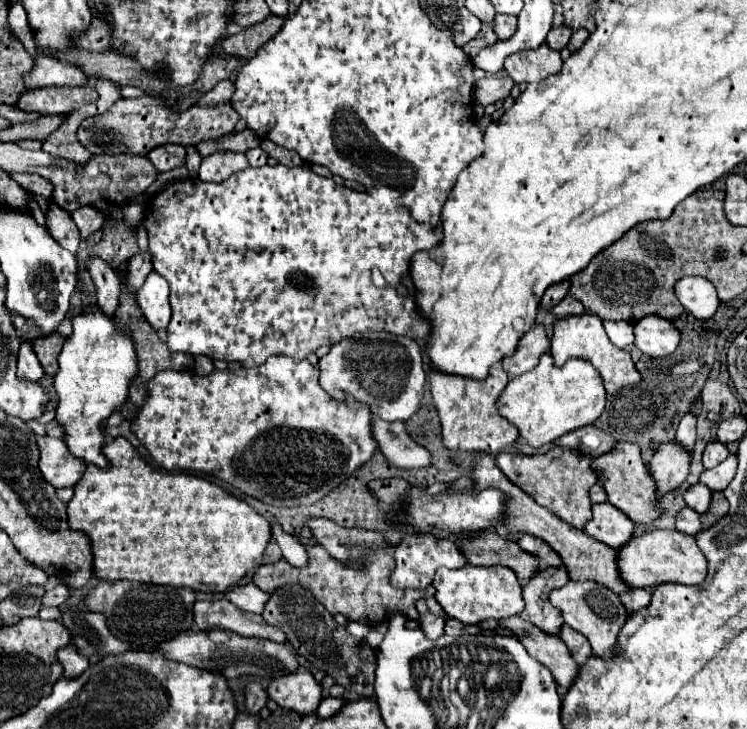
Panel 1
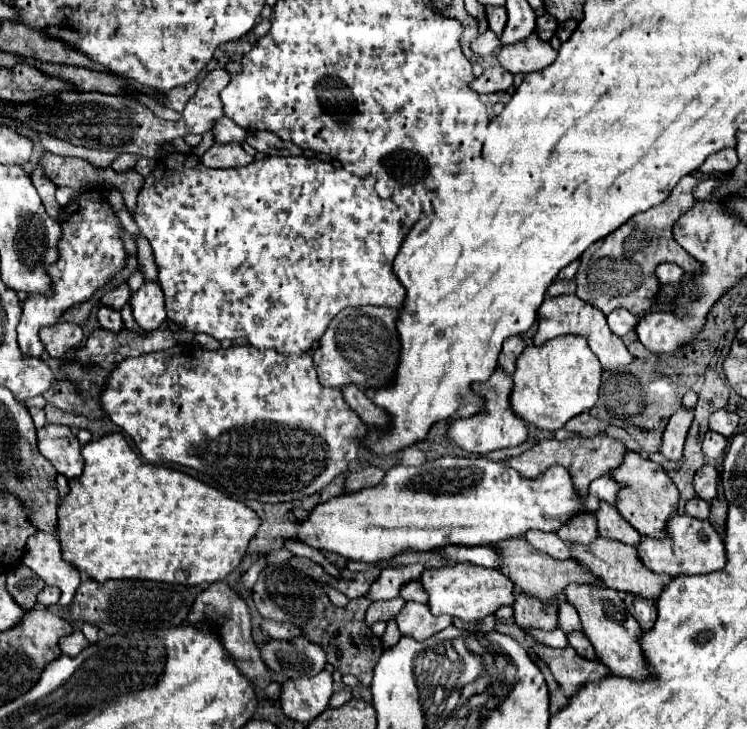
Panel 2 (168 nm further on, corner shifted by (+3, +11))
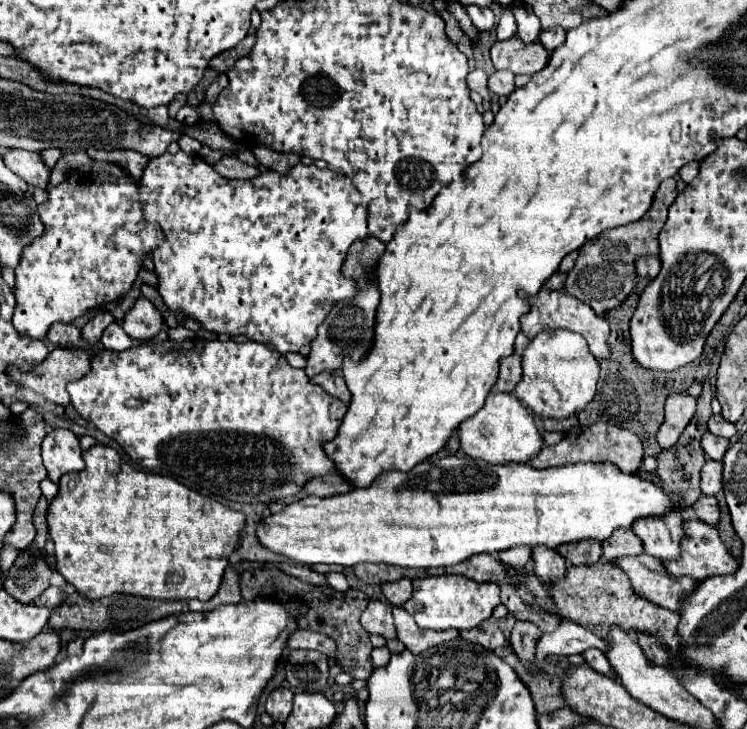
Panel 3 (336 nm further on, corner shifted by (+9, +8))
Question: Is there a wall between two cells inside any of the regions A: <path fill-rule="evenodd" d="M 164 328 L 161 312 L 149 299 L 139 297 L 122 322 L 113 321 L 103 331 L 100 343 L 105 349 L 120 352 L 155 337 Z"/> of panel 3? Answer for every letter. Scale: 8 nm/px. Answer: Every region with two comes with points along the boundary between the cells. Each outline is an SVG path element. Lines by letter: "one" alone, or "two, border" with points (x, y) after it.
A: two, border (121, 322), (121, 327), (136, 342)

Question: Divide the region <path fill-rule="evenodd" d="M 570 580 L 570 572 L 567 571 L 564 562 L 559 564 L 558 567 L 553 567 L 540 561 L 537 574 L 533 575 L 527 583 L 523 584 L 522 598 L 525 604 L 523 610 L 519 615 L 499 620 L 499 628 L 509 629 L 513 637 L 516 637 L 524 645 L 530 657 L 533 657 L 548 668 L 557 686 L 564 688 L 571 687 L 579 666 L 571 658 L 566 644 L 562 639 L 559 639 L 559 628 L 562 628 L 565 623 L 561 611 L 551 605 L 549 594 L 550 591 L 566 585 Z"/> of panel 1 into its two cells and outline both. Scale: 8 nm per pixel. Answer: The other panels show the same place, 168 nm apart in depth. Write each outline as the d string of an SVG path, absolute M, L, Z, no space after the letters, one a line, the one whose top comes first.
M540 561L537 574L523 584L522 598L525 605L519 613L520 617L545 633L557 635L565 623L561 611L551 605L549 594L570 580L570 572L564 562L553 567Z
M520 615L499 620L499 628L509 629L528 651L530 657L545 665L557 686L569 688L578 672L578 664L570 656L566 644L558 634L545 633L534 624L523 620Z

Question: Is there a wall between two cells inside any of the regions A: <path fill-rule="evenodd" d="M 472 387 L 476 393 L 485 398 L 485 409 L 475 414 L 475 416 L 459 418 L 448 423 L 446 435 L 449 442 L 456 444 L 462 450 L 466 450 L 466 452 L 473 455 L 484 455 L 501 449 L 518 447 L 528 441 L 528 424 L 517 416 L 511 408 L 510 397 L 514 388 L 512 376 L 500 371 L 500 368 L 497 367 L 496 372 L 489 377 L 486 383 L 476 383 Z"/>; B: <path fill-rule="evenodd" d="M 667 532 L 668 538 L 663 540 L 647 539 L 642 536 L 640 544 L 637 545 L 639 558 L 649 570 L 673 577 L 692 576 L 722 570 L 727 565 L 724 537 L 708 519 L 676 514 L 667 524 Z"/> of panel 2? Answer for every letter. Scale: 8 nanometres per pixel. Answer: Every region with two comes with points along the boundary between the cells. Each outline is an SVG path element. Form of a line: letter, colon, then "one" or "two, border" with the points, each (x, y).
A: one
B: one

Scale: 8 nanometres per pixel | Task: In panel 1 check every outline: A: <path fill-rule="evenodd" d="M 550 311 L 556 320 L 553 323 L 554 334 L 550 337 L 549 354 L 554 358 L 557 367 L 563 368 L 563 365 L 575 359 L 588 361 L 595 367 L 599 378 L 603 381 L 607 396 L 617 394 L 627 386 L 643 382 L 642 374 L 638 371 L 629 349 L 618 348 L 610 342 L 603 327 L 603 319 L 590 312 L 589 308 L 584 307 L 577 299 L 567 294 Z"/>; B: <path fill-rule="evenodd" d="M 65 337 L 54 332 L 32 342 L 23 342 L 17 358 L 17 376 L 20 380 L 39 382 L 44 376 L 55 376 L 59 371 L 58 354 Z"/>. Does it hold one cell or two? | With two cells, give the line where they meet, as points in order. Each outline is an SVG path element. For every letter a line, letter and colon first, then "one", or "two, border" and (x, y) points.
A: two, border (591, 313), (558, 317), (556, 319)
B: two, border (31, 342), (32, 350), (45, 373)

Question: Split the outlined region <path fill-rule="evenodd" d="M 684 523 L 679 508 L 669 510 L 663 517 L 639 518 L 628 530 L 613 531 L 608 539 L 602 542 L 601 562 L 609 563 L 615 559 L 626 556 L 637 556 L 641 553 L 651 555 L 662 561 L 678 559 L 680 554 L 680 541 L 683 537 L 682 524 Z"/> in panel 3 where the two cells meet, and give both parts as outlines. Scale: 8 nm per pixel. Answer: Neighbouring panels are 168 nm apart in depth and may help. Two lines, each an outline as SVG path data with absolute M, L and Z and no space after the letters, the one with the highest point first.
M677 508L669 510L663 517L639 518L630 528L641 539L646 555L670 561L679 557L683 523Z
M631 528L628 530L618 529L602 542L602 558L600 560L609 563L615 559L637 556L641 553L644 553L644 550L638 535L635 535Z

